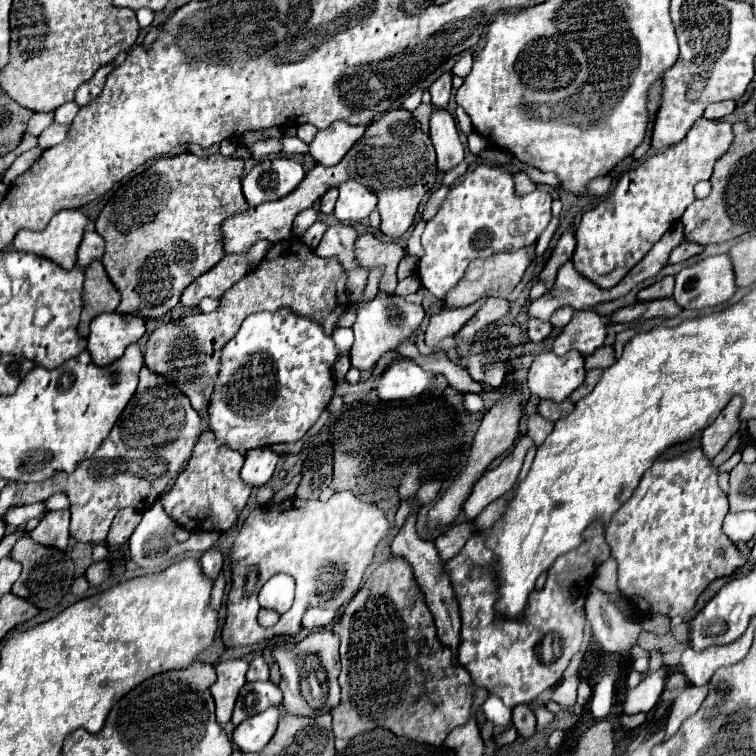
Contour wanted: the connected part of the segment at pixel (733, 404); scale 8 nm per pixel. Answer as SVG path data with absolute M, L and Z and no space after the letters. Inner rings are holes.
M735 396L727 404L727 408L717 416L717 420L703 430L701 446L707 458L715 458L723 450L727 440L741 428L741 420L739 420L741 404L743 404L741 396Z

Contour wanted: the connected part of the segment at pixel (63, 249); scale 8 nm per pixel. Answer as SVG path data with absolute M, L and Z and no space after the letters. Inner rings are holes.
M81 208L61 210L41 232L19 230L11 248L39 254L53 260L61 268L71 270L77 262L77 248L83 240L87 222L89 218Z

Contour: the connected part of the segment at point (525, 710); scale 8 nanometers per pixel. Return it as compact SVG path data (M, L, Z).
M521 704L521 706L515 706L513 708L513 726L517 730L519 736L523 738L531 738L535 734L535 714L533 710L527 706L527 704Z

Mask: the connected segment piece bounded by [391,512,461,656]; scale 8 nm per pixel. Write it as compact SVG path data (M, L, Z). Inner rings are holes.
M411 512L405 526L401 528L401 532L397 534L397 538L393 540L391 544L391 550L393 554L401 554L413 568L413 574L415 574L415 580L417 584L421 586L423 594L425 594L425 600L427 600L427 606L435 618L435 626L437 626L437 636L443 644L447 644L451 650L453 650L453 656L457 656L457 646L459 646L459 628L461 628L461 620L459 620L459 606L457 606L457 600L455 600L455 594L453 594L453 588L451 588L451 582L449 582L449 576L445 574L443 570L443 562L439 560L439 554L437 554L437 548L433 542L423 542L417 532L415 532L415 518L417 518L417 512Z

